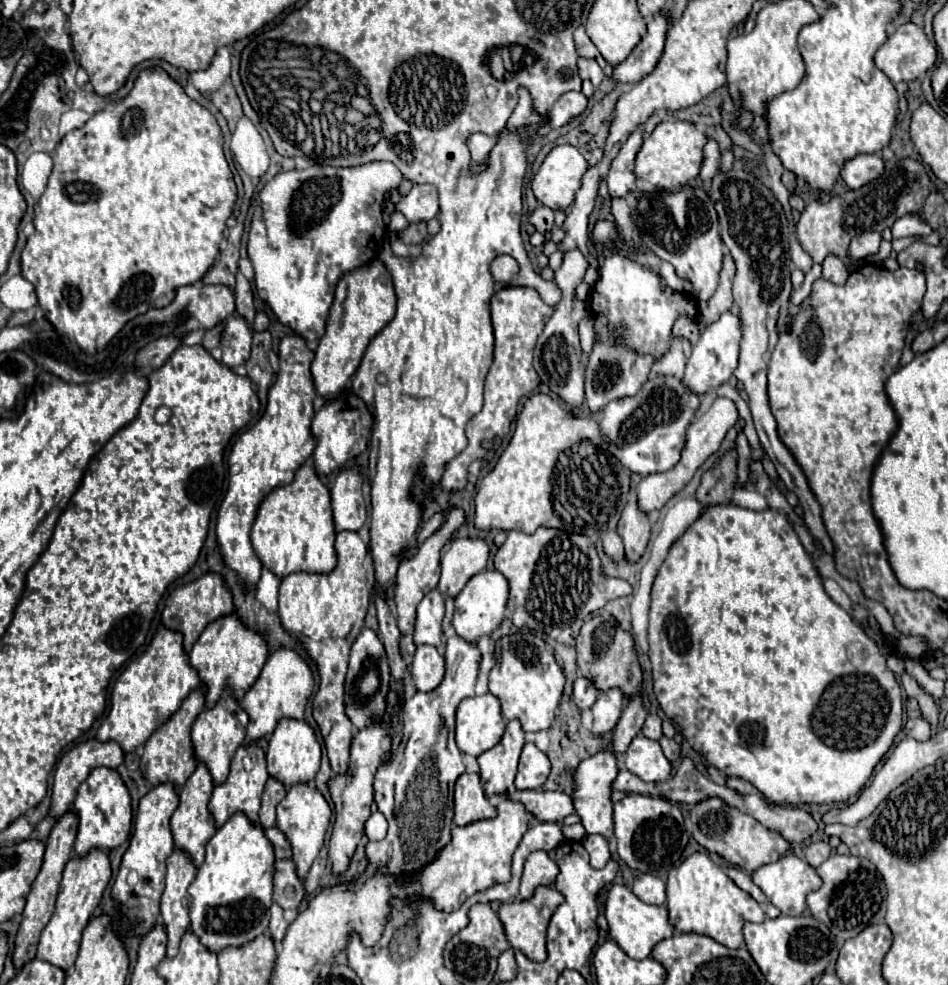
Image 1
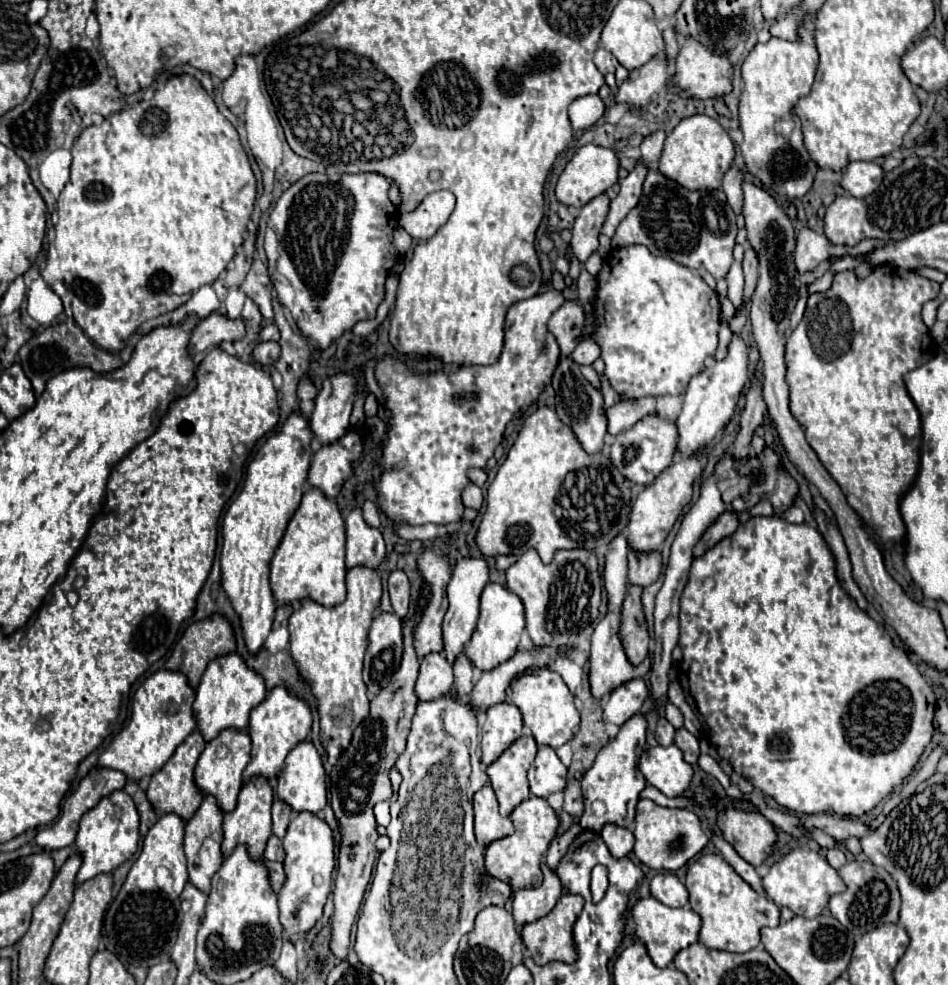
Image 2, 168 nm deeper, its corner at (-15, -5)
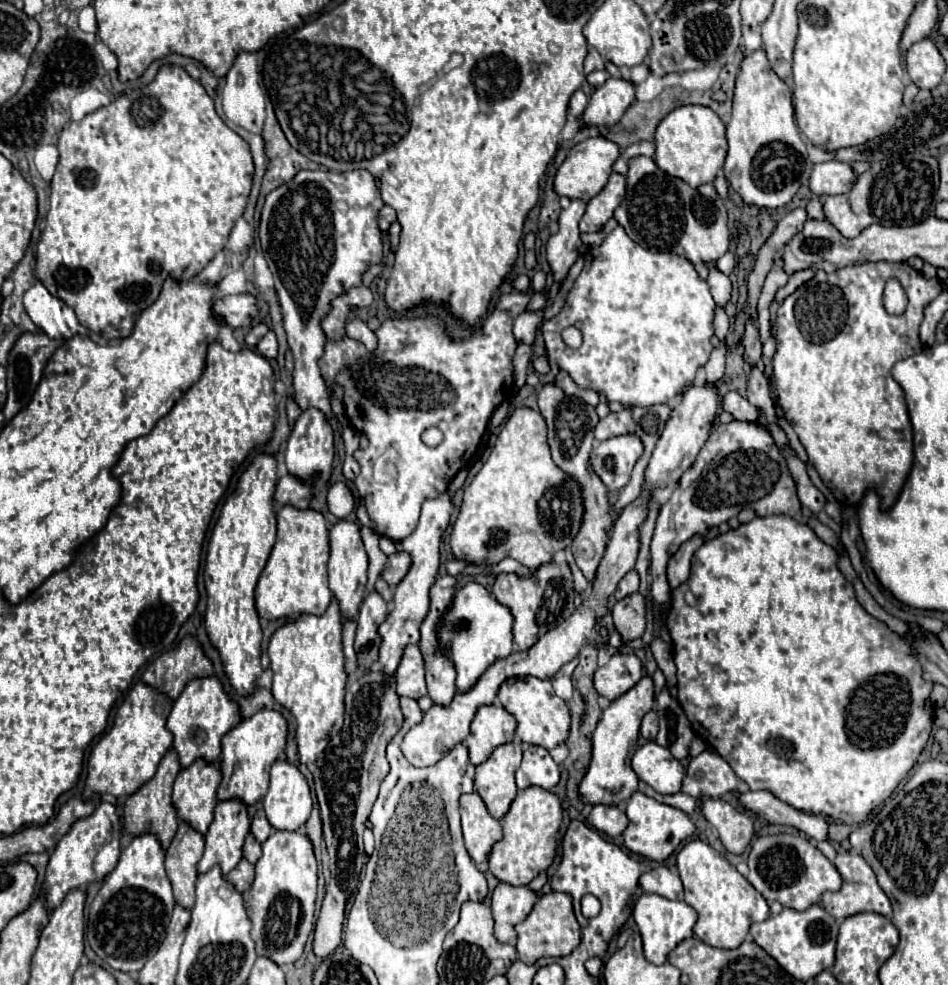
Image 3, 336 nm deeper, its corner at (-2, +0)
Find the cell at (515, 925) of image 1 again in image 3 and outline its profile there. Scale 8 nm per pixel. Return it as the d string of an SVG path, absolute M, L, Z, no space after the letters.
M546 893L542 895L532 913L516 925L516 949L522 963L532 965L540 957L564 957L570 955L580 943L580 927L572 911L572 897L568 893Z

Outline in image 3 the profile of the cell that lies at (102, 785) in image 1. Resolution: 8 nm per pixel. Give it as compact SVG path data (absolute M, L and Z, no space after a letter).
M102 801L92 815L72 823L70 831L58 841L54 853L50 855L44 881L46 907L54 909L56 905L60 905L64 895L74 887L84 887L104 879L118 863L118 857L120 857L120 817L116 815L116 807L112 803Z

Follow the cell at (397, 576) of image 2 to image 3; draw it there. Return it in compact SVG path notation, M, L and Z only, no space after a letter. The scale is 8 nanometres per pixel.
M394 553L388 557L382 577L390 587L396 587L402 581L402 577L408 573L408 567L410 567L410 557L406 553Z

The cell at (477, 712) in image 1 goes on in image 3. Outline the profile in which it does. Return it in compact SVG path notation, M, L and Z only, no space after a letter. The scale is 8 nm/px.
M482 705L476 711L476 717L470 727L470 735L466 745L470 749L470 761L480 765L488 759L488 755L502 743L514 739L516 721L514 717L500 705Z

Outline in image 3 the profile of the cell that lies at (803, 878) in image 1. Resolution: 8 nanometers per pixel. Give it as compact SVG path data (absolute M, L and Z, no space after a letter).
M804 835L758 837L748 855L748 881L766 901L780 901L784 907L804 911L820 901L824 891L838 891L842 885L836 867Z

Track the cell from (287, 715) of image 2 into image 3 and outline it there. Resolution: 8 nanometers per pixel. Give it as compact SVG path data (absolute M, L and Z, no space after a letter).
M262 707L248 719L242 719L236 727L232 727L226 737L222 739L222 783L218 787L218 799L238 797L246 805L254 805L266 795L268 777L272 763L284 753L286 749L286 735L288 735L288 721L276 709Z

